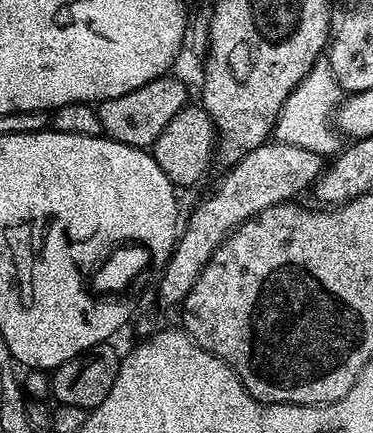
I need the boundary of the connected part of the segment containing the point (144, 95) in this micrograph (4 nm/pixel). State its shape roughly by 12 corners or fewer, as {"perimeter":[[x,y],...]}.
{"perimeter":[[175,75],[97,102],[102,132],[149,150],[188,104]]}

